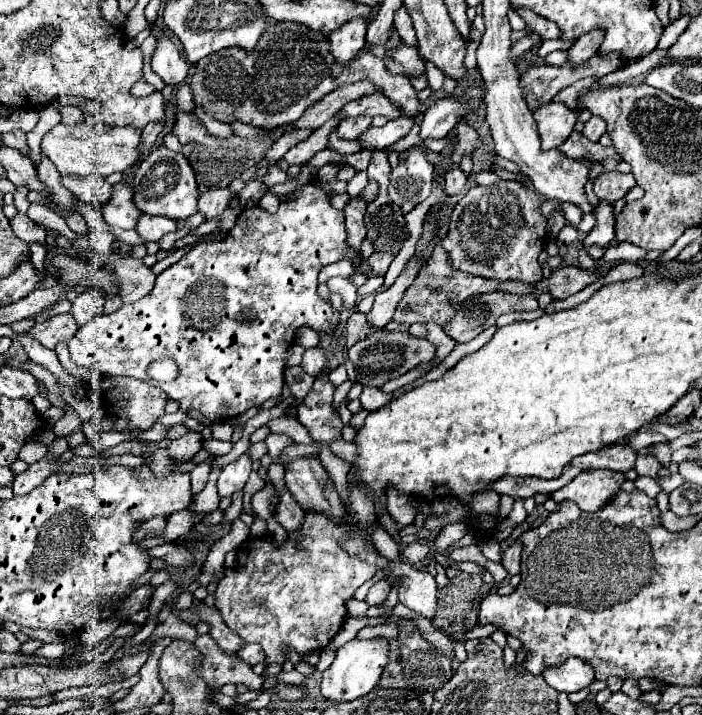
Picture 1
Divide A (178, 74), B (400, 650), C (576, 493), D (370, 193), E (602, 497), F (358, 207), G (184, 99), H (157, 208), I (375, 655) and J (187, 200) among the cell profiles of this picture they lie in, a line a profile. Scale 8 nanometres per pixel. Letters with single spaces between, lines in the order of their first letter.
A
B
C E
D
F
G
H J
I

